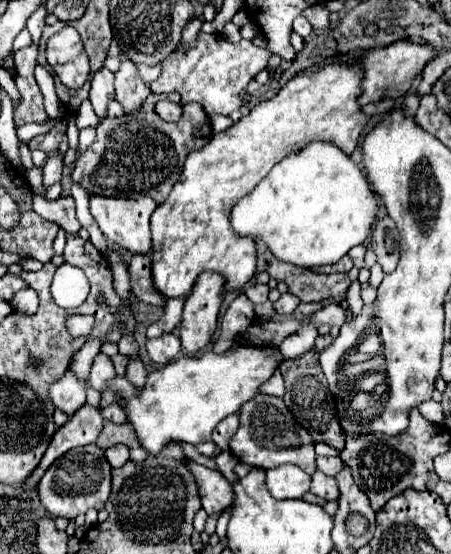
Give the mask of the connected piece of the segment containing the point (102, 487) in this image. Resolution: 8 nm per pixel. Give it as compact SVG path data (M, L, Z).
M80 446L64 456L60 456L42 476L38 484L38 496L48 514L54 518L64 516L64 518L76 518L78 514L84 514L90 508L102 510L104 502L108 500L110 494L110 464L104 458L104 452L96 446Z

